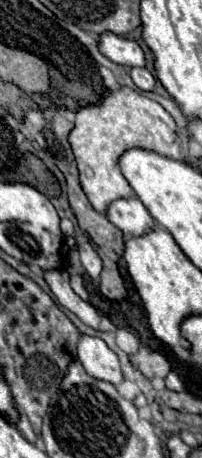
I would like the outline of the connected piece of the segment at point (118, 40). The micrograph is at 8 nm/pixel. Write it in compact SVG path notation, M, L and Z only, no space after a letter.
M102 33L98 39L98 49L102 55L106 55L110 61L122 67L144 67L144 53L140 45L126 37Z

